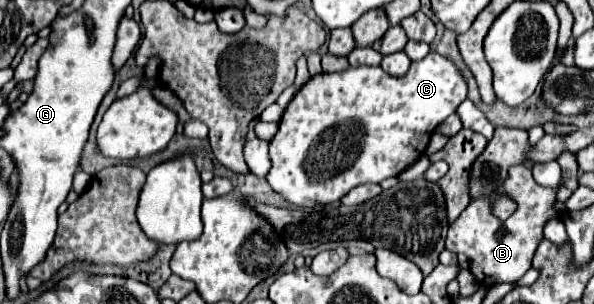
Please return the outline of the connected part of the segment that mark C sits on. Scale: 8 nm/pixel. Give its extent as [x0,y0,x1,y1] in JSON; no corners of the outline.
[267,51,467,207]

